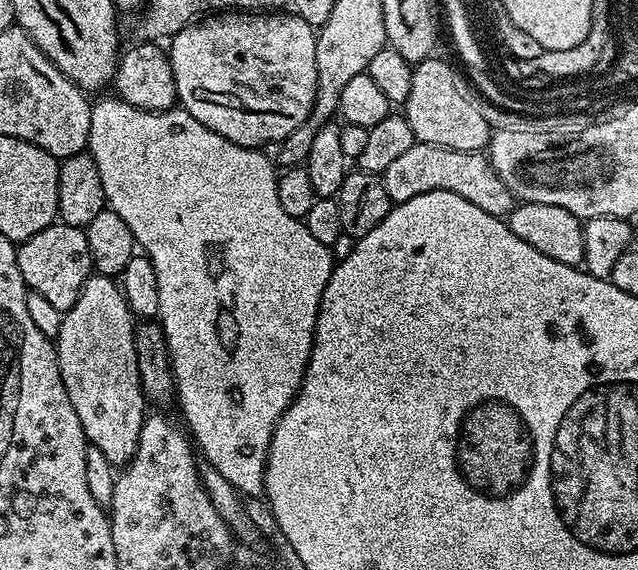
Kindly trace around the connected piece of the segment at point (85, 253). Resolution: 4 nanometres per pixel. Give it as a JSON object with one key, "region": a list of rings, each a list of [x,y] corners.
{"region":[[[60,221],[47,225],[47,229],[35,233],[35,237],[20,244],[17,247],[17,264],[26,288],[41,294],[44,300],[62,313],[75,305],[83,285],[94,274],[91,245],[87,245],[84,230]]]}

